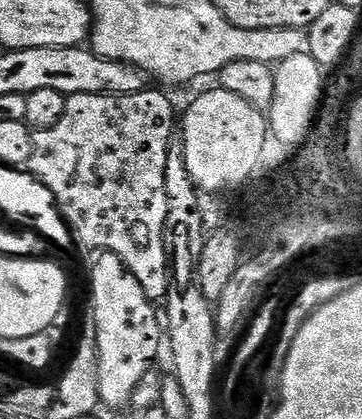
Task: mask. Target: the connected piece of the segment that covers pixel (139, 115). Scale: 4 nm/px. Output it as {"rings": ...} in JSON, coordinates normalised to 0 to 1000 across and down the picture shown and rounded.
{"rings":[[[409,212],[365,227],[191,227],[180,272],[146,308],[113,308],[86,325],[91,365],[72,406],[152,477],[185,549],[251,604],[307,599],[390,671],[390,690],[423,718],[461,711],[472,630],[456,604],[456,537],[467,480],[456,461],[456,394],[478,320],[489,313],[483,255],[439,217]]]}

